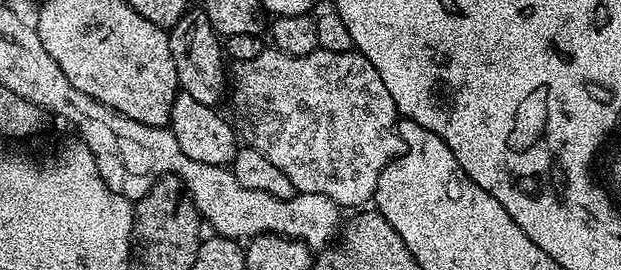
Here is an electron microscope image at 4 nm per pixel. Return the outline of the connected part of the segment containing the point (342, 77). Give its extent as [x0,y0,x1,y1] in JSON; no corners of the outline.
[230,46,406,210]

